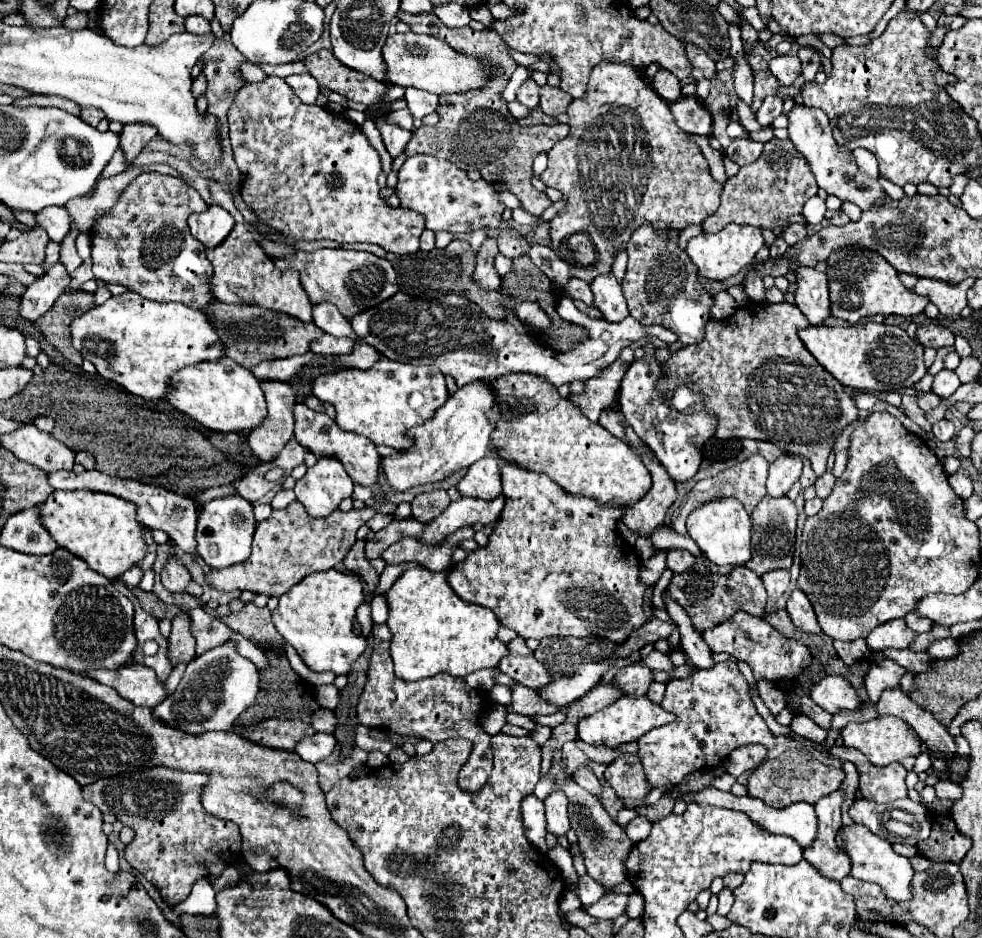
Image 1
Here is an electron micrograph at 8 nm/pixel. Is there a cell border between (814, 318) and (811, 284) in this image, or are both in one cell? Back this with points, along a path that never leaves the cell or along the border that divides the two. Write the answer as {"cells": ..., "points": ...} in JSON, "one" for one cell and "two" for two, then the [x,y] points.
{"cells":"one","points":[[809,301],[807,292]]}

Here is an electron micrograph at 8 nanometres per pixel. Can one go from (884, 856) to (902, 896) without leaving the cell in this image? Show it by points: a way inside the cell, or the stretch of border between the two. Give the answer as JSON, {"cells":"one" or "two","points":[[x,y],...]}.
{"cells":"one","points":[[900,882]]}

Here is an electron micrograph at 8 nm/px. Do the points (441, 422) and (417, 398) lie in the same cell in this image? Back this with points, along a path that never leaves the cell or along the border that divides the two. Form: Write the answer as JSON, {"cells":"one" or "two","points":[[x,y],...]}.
{"cells":"two","points":[[410,430],[430,420],[430,417],[433,417],[433,414],[445,404],[450,396]]}

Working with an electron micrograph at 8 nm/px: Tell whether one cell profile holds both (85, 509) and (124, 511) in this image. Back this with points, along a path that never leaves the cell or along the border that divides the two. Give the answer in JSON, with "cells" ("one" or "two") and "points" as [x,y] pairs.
{"cells":"one","points":[[105,511]]}

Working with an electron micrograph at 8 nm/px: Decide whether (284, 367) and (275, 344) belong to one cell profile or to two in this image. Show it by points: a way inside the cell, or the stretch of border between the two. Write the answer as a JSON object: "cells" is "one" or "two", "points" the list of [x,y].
{"cells":"two","points":[[251,369],[253,366],[264,361],[289,358],[289,356],[306,354],[311,351]]}

